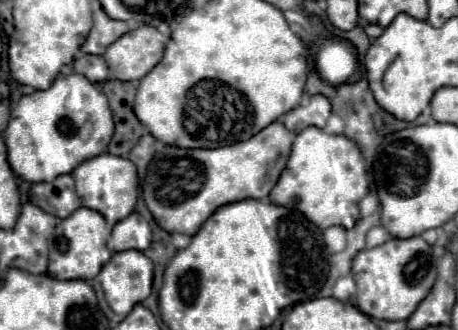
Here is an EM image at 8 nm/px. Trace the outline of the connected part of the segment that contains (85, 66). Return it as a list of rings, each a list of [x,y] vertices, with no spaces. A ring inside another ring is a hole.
[[[79,55],[75,59],[75,73],[85,75],[91,83],[101,83],[109,77],[107,63],[99,55]]]

